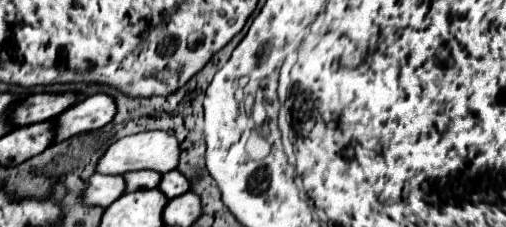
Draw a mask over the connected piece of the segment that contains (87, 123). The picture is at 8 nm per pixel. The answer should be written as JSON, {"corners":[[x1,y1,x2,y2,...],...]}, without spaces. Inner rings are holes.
{"corners":[[94,94,84,98,82,102,72,104,56,118,52,118,54,140,62,142,80,132,90,132,106,126,114,118,116,106,114,100,106,94]]}

